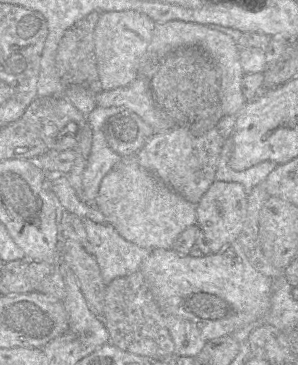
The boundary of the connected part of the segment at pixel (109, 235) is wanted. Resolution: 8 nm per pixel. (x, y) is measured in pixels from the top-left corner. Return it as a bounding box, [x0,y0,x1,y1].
[83,219,153,282]

